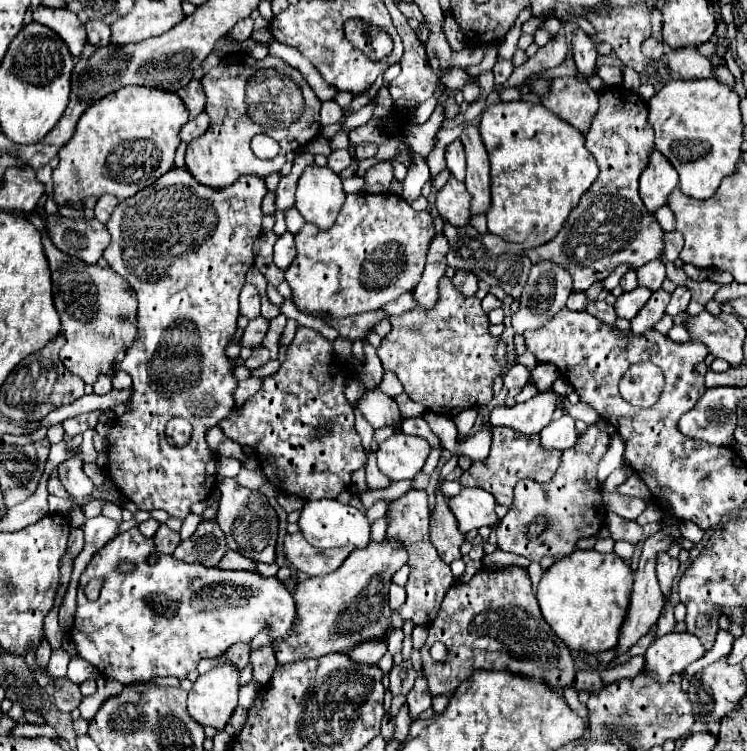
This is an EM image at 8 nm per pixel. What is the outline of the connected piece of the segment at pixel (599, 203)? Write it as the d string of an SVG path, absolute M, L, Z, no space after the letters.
M605 87L599 93L599 111L585 139L587 149L599 165L597 181L583 193L557 237L525 253L531 263L549 259L565 267L573 277L573 291L587 291L621 263L639 269L653 259L661 259L665 245L665 231L645 209L637 191L639 175L653 149L653 127L647 119L647 103L625 87Z

